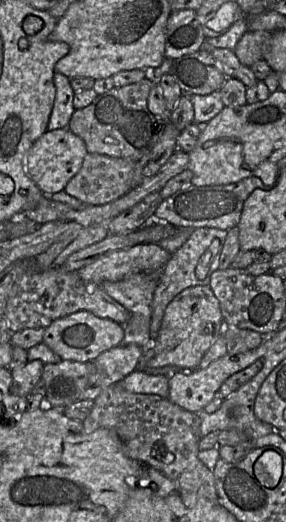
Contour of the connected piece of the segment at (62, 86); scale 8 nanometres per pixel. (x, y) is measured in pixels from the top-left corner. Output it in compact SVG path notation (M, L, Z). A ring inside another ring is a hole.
M54 72L53 80L56 94L47 126L49 131L67 128L75 111L73 106L75 92L71 87L70 79L61 73Z

